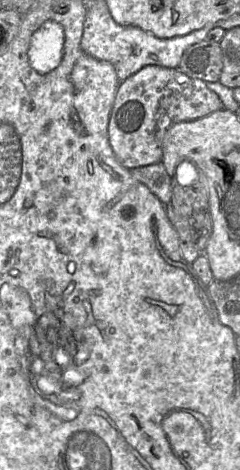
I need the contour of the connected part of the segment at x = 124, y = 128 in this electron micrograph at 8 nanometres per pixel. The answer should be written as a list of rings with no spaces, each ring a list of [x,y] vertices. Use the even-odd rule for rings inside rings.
[[[147,65],[118,85],[108,124],[108,138],[117,160],[127,169],[160,163],[163,138],[172,125],[207,116],[224,106],[219,96],[208,89],[206,82],[191,78],[177,68]]]

